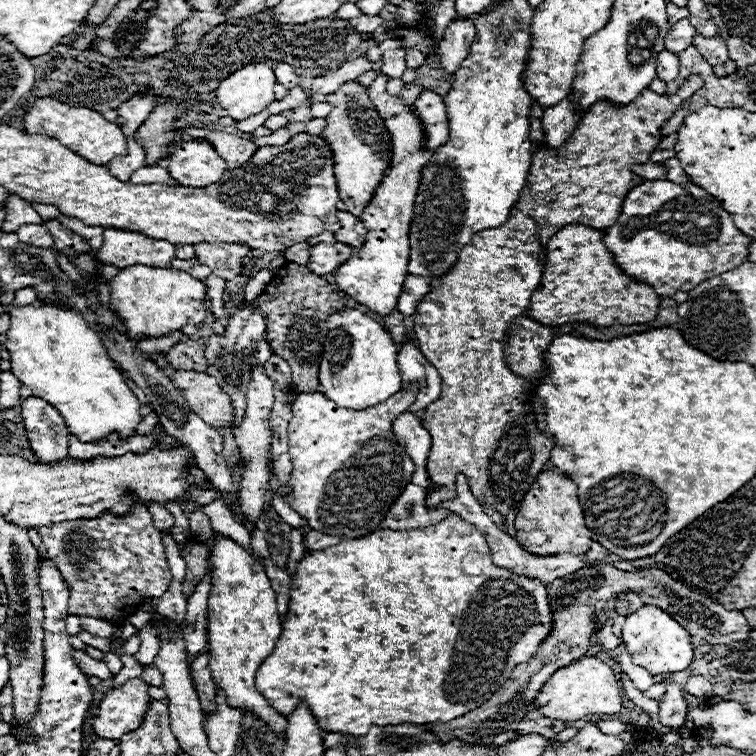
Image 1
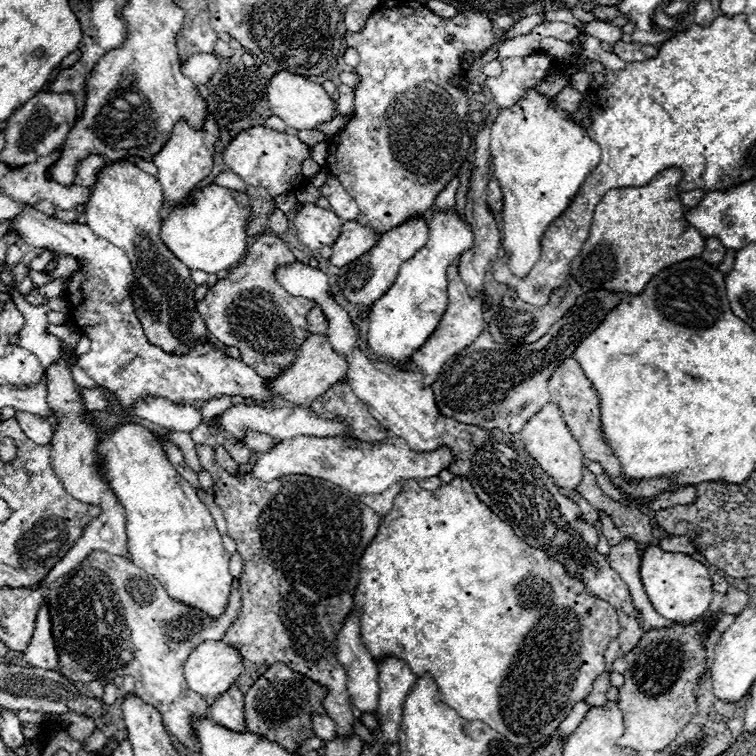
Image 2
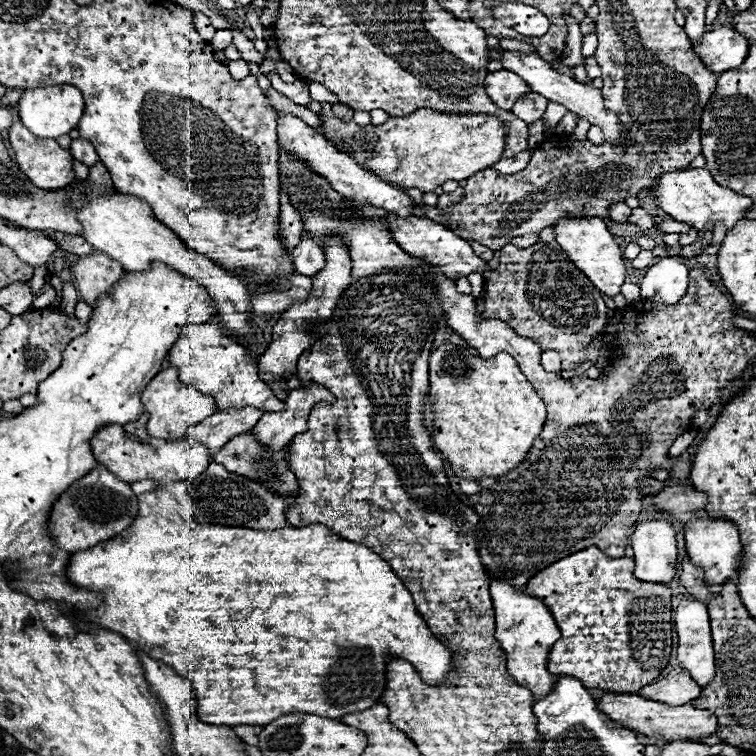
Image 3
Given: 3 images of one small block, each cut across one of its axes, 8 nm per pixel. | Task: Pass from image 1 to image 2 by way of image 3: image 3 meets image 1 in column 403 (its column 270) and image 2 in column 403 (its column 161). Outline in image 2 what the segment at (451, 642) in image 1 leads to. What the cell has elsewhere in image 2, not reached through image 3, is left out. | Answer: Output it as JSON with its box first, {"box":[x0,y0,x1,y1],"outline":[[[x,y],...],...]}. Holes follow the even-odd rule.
{"box":[354,478,620,744],"outline":[[[456,478],[450,484],[442,484],[438,490],[424,490],[416,480],[406,480],[400,494],[394,498],[392,510],[380,520],[380,528],[364,550],[360,560],[360,582],[354,594],[354,602],[358,612],[362,614],[360,632],[364,646],[378,660],[384,654],[394,654],[404,660],[416,676],[430,672],[434,682],[438,684],[440,698],[446,706],[454,708],[466,720],[482,720],[502,736],[506,736],[514,744],[530,744],[542,742],[554,734],[560,722],[568,716],[572,706],[584,700],[592,682],[600,672],[604,672],[604,648],[612,638],[618,638],[620,624],[616,610],[606,602],[586,592],[582,582],[568,574],[564,564],[548,558],[542,550],[530,548],[522,538],[514,534],[514,530],[502,522],[486,504],[480,502],[468,478]]]}

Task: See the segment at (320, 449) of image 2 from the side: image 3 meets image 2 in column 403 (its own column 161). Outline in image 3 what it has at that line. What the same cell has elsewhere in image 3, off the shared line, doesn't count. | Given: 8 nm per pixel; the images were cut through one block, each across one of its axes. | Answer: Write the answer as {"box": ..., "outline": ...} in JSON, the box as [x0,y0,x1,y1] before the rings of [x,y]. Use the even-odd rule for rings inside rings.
{"box":[92,426,212,482],"outline":[[[106,426],[100,428],[98,434],[92,438],[92,452],[94,458],[106,466],[112,474],[116,474],[124,482],[140,482],[140,480],[156,480],[156,482],[184,482],[200,476],[206,472],[212,456],[208,448],[198,444],[198,440],[160,440],[160,438],[146,438],[138,440],[134,436],[126,436],[122,426]]]}

